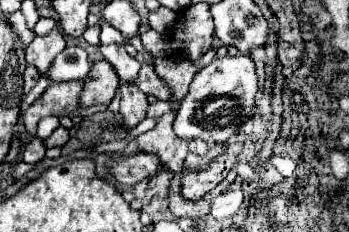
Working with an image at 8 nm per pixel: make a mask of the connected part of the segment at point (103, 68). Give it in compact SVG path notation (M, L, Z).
M99 60L93 64L89 76L83 80L85 88L81 94L81 106L95 106L95 104L105 104L109 106L117 88L119 88L119 78L113 66L109 62Z

